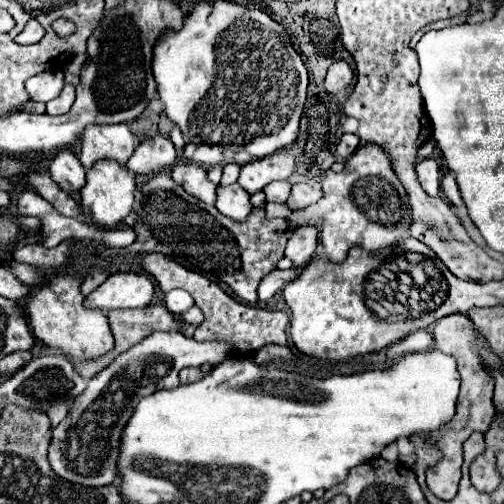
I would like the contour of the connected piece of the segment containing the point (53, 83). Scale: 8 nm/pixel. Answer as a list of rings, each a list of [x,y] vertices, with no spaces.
[[[44,71],[26,81],[26,89],[32,101],[50,101],[54,99],[64,87],[64,73],[62,71]]]

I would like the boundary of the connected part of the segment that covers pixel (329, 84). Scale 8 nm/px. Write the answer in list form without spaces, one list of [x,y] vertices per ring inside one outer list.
[[[336,59],[336,61],[330,65],[328,73],[326,73],[326,81],[324,81],[326,91],[328,91],[328,93],[338,93],[340,89],[344,89],[344,87],[350,85],[352,77],[354,77],[352,67],[350,67],[344,59]]]

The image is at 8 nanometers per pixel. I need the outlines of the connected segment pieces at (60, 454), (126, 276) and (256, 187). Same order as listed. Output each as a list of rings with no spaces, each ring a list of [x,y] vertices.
[[[152,333],[126,353],[118,355],[112,365],[90,379],[84,393],[80,393],[64,421],[52,429],[52,443],[48,449],[48,463],[52,471],[72,483],[84,487],[104,487],[116,477],[116,457],[120,455],[120,437],[124,425],[132,417],[140,397],[152,395],[160,389],[174,389],[178,385],[178,371],[184,367],[200,367],[204,363],[218,365],[230,357],[230,347],[222,341],[198,343],[182,333]]]
[[[120,271],[110,275],[96,291],[84,299],[86,309],[132,309],[146,307],[154,297],[154,285],[146,275]]]
[[[280,149],[264,159],[246,163],[240,171],[238,185],[246,193],[254,195],[262,191],[268,183],[288,179],[292,173],[294,173],[294,157],[286,149]]]

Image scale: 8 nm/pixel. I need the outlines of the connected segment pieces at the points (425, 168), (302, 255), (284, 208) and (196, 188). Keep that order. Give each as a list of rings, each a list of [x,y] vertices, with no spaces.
[[[422,159],[416,163],[416,175],[418,175],[418,181],[422,185],[422,189],[436,197],[440,193],[440,169],[436,165],[434,159]]]
[[[300,227],[296,235],[288,241],[286,257],[294,263],[296,269],[302,269],[310,261],[312,253],[316,251],[316,239],[318,239],[316,227]]]
[[[266,203],[266,217],[276,219],[276,217],[288,217],[290,209],[288,205],[276,205],[276,203]]]
[[[178,163],[172,167],[172,179],[196,199],[208,205],[216,203],[216,185],[206,177],[206,171],[202,167],[194,163]]]

